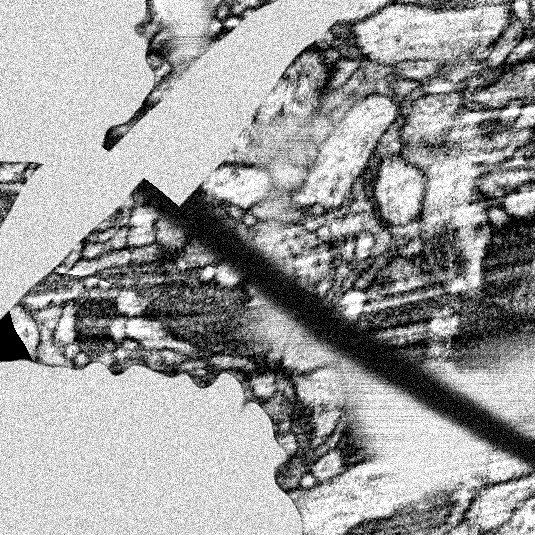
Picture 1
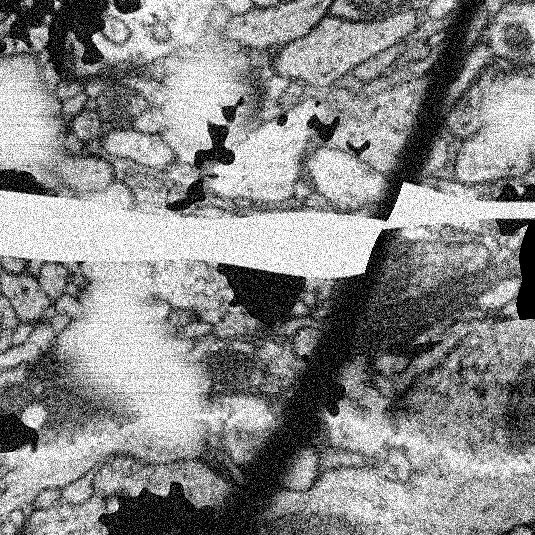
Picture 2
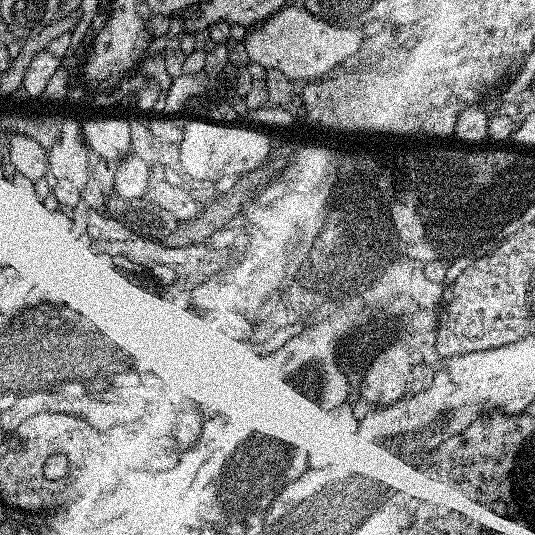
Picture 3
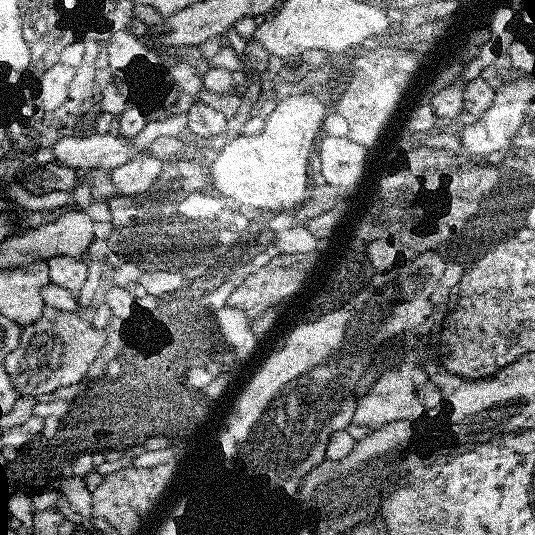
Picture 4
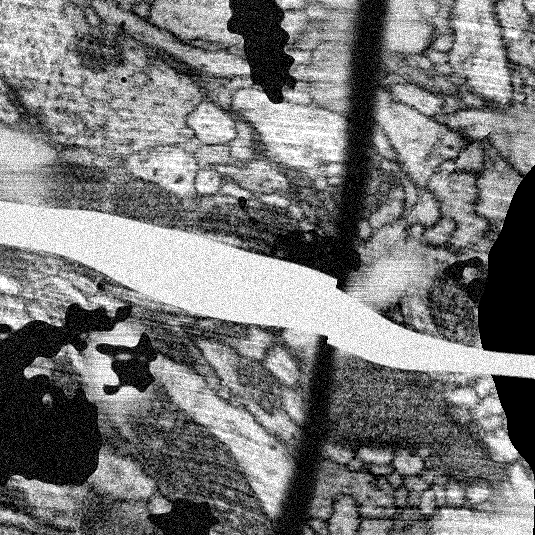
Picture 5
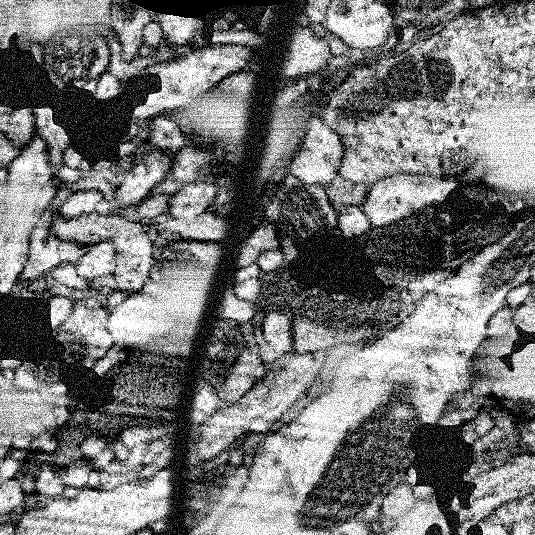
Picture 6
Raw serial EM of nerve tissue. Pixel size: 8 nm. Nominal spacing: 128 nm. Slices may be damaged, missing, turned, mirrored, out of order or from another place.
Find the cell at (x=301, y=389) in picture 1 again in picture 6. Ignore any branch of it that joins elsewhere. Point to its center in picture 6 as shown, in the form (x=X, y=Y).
(x=227, y=352)

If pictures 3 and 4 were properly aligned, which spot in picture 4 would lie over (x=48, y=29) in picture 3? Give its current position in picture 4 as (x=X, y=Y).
(x=56, y=38)

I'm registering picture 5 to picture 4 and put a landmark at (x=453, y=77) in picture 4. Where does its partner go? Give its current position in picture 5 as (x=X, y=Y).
(x=28, y=101)

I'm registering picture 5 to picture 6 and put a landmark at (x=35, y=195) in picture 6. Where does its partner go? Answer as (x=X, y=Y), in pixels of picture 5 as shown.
(x=482, y=92)

